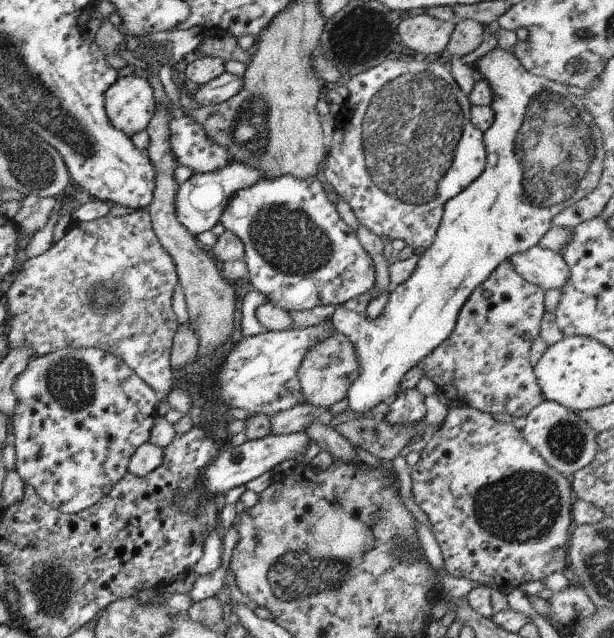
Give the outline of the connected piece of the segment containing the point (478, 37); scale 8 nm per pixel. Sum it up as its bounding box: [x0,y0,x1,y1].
[447,20,485,59]

